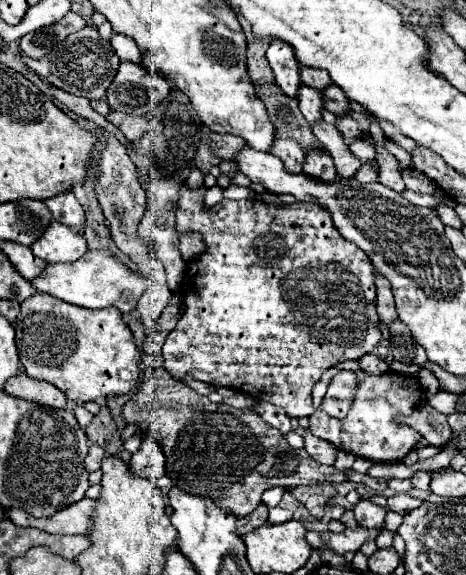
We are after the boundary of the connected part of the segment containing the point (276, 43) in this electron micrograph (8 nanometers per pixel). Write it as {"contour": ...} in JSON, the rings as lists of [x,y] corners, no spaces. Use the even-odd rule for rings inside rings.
{"contour":[[[272,40],[266,58],[276,76],[276,84],[288,96],[296,96],[300,88],[300,68],[296,64],[296,56],[292,56],[292,48],[288,48],[288,44],[280,44],[280,40]]]}

